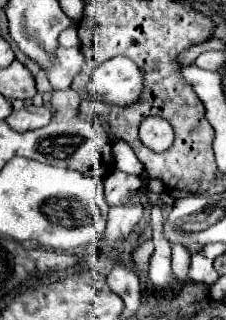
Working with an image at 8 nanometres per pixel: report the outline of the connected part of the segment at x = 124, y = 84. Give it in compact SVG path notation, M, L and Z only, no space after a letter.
M114 57L102 63L88 83L88 93L96 101L112 105L130 105L142 91L142 71L126 57Z

